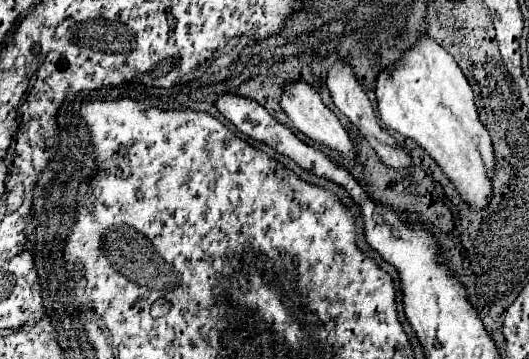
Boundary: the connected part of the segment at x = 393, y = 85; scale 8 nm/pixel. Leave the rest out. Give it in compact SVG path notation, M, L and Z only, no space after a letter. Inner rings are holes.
M423 36L413 50L403 54L403 60L393 72L385 70L379 74L377 106L381 122L405 138L415 140L435 160L473 212L489 206L495 170L491 136L479 120L467 78L445 48L433 38Z

